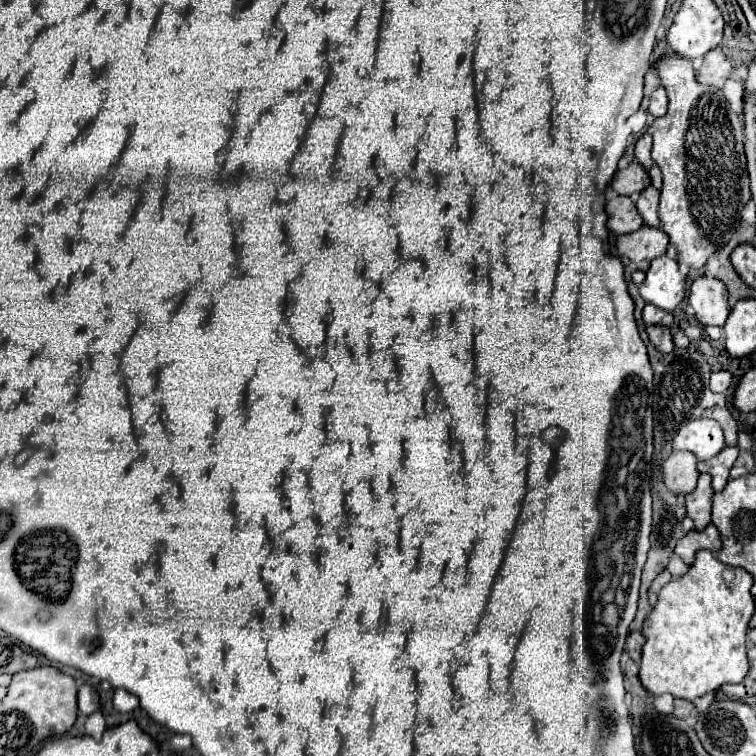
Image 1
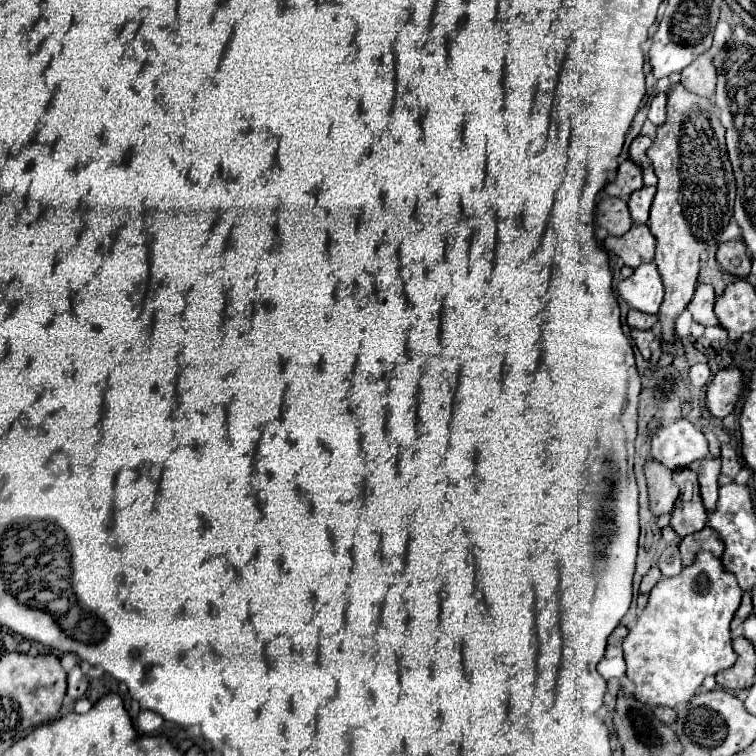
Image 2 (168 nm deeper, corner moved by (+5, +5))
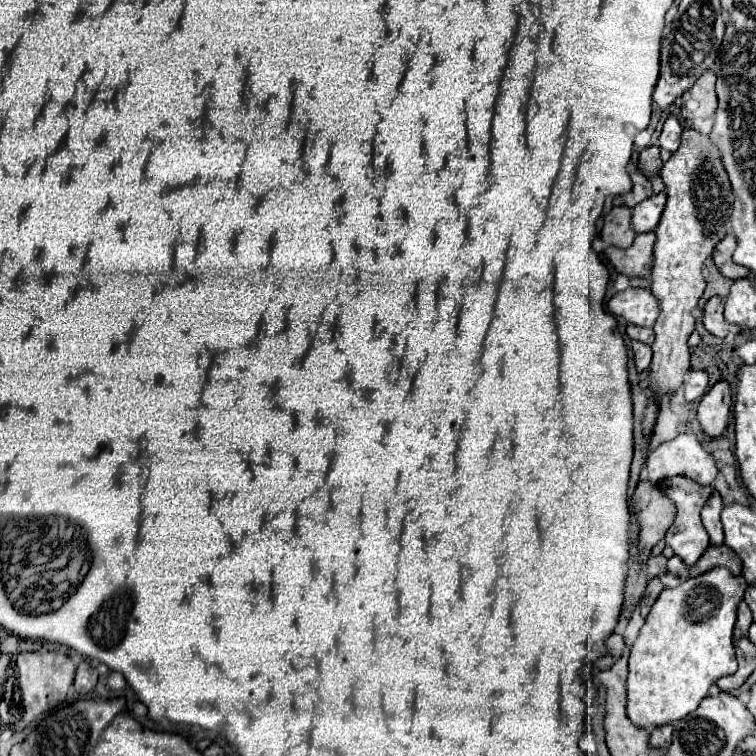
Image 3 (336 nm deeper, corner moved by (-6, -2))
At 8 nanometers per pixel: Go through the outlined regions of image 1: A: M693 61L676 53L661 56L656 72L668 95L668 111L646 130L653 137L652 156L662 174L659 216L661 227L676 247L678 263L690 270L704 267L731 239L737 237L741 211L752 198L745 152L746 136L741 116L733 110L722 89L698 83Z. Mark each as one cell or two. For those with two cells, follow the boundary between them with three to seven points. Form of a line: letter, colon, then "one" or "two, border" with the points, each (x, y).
A: one

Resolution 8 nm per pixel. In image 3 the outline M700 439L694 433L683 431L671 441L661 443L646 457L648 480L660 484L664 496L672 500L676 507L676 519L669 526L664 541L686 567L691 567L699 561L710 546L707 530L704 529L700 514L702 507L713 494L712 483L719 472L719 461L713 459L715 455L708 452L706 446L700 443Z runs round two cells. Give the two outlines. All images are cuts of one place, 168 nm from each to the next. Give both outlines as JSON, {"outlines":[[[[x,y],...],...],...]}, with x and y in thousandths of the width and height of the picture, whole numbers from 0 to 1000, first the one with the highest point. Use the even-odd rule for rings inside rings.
{"outlines":[[[[903,570],[888,583],[880,583],[864,594],[854,604],[857,635],[873,640],[886,631],[901,628],[922,636],[926,642],[942,643],[951,624],[951,610],[943,607],[946,602],[937,598],[934,590],[926,586],[926,581],[918,573]]],[[[898,628],[886,631],[880,638],[873,638],[873,646],[878,648],[878,656],[882,656],[884,661],[889,661],[894,671],[894,687],[885,696],[878,716],[881,721],[890,726],[893,734],[903,742],[907,750],[914,750],[925,742],[933,728],[939,722],[935,701],[931,700],[926,680],[929,671],[943,653],[944,644],[926,642],[919,635]]]]}

